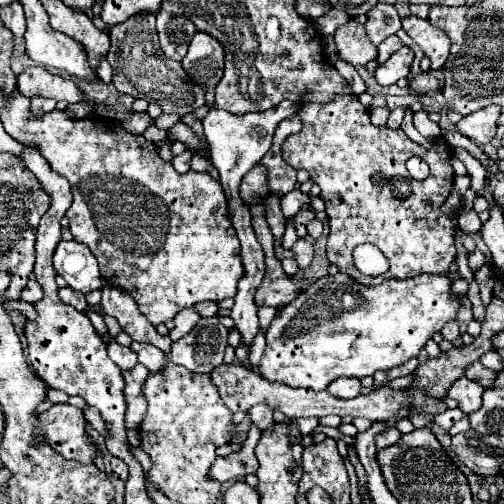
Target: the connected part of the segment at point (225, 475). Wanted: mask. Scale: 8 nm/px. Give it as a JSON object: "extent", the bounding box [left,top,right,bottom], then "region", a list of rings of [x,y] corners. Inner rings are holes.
{"extent":[211,425,261,481],"region":[[[253,425],[247,433],[247,439],[243,447],[229,457],[217,457],[211,465],[211,479],[215,481],[231,481],[231,479],[243,479],[249,473],[255,473],[259,469],[259,461],[255,457],[255,445],[261,439],[261,431]]]}

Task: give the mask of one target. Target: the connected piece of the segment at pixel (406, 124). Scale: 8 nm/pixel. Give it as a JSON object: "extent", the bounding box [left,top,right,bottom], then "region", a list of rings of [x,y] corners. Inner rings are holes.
{"extent":[401,106,434,148],"region":[[[408,106],[404,107],[405,109],[405,117],[403,119],[403,122],[401,124],[401,129],[405,132],[405,134],[416,143],[422,145],[425,148],[429,148],[433,146],[434,143],[431,141],[428,141],[422,137],[422,135],[415,129],[413,125],[413,112]]]}

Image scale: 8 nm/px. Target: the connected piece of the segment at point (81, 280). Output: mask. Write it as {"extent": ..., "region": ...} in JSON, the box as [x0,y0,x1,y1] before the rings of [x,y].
{"extent":[53,241,103,293],"region":[[[59,241],[53,255],[53,267],[71,289],[81,293],[103,287],[103,277],[99,275],[95,255],[79,241]]]}

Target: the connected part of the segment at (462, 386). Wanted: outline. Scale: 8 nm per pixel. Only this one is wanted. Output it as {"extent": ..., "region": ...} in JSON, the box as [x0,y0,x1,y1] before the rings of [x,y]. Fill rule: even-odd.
{"extent":[447,377,485,413],"region":[[[461,377],[461,379],[457,379],[457,381],[451,385],[451,389],[449,389],[447,395],[457,401],[457,405],[459,405],[461,411],[471,413],[471,411],[479,409],[483,391],[485,391],[483,385],[471,381],[471,379],[467,379],[467,377]]]}

